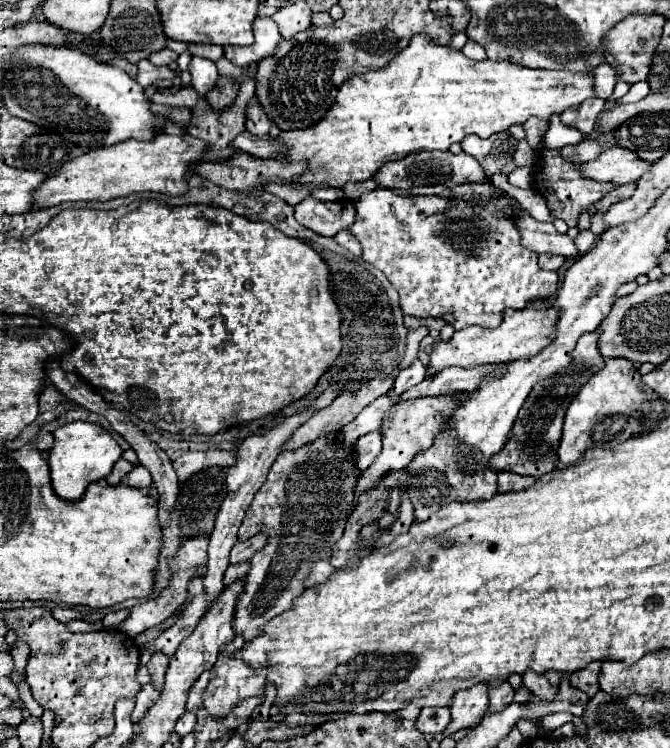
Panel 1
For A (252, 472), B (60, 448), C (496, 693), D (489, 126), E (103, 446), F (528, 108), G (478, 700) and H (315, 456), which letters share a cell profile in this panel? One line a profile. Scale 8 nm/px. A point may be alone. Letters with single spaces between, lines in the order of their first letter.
A
B E
C
D F
G
H

